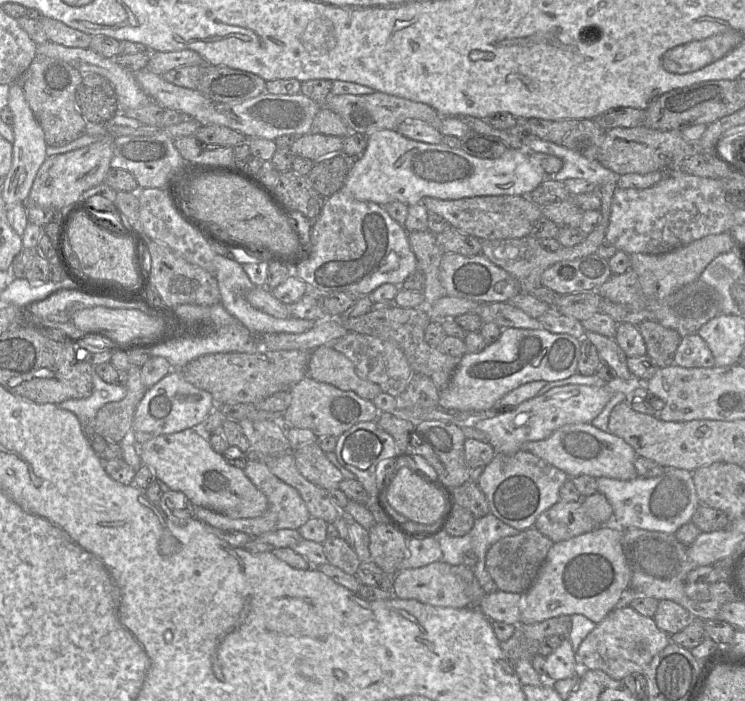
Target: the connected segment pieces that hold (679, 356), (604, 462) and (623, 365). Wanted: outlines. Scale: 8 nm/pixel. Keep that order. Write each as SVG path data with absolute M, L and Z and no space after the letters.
M697 334L683 336L672 365L684 368L712 368L715 361L706 342Z
M576 423L562 426L549 437L522 445L524 451L545 460L565 472L569 478L589 475L594 478L608 477L618 480L633 480L638 477L634 462L637 454L622 438L604 432L591 423Z
M588 331L585 332L585 337L596 347L601 362L611 367L616 372L618 378L623 380L635 378L628 369L628 357L614 338L608 338Z

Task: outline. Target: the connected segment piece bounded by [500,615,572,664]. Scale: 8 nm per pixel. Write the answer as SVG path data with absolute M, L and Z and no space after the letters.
M561 615L516 627L511 638L505 642L500 642L502 651L512 664L521 659L527 659L531 662L539 654L542 642L550 637L569 638L572 621L570 615Z

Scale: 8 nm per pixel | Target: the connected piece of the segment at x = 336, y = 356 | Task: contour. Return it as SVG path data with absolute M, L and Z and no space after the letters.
M329 345L319 346L309 353L306 376L344 391L352 391L366 400L372 401L382 392L378 384L360 378L353 363Z

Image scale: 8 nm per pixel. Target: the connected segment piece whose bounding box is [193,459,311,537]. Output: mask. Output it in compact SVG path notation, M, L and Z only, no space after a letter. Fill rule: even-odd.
M262 460L249 461L243 471L268 500L268 507L263 515L255 518L231 518L202 506L194 506L193 517L222 531L240 531L252 537L280 529L298 530L309 520L311 515L299 492L275 476Z

